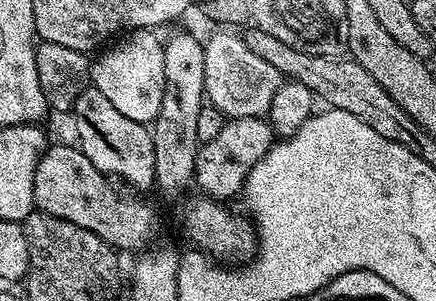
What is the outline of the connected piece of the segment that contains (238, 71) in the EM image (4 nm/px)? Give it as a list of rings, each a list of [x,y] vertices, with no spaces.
[[[217,34],[210,42],[204,43],[205,93],[208,105],[216,108],[226,119],[260,118],[268,115],[271,100],[275,100],[275,92],[281,87],[283,75],[267,60],[255,56],[251,48],[247,48],[244,37],[236,38],[233,34]]]

